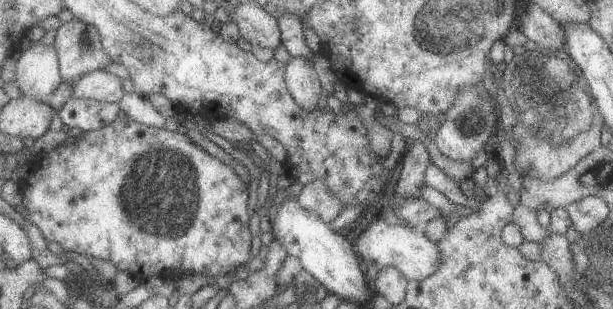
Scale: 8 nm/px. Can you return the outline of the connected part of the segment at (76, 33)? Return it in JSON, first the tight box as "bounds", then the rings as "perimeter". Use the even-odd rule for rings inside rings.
{"bounds":[46,19,112,112],"perimeter":[[[79,19],[62,22],[60,27],[57,27],[53,46],[57,55],[59,74],[62,81],[60,81],[58,87],[55,89],[53,97],[46,99],[46,103],[57,112],[63,102],[72,97],[72,83],[75,78],[79,78],[81,75],[94,70],[102,70],[106,65],[110,65],[112,61],[105,54],[98,30]]]}

